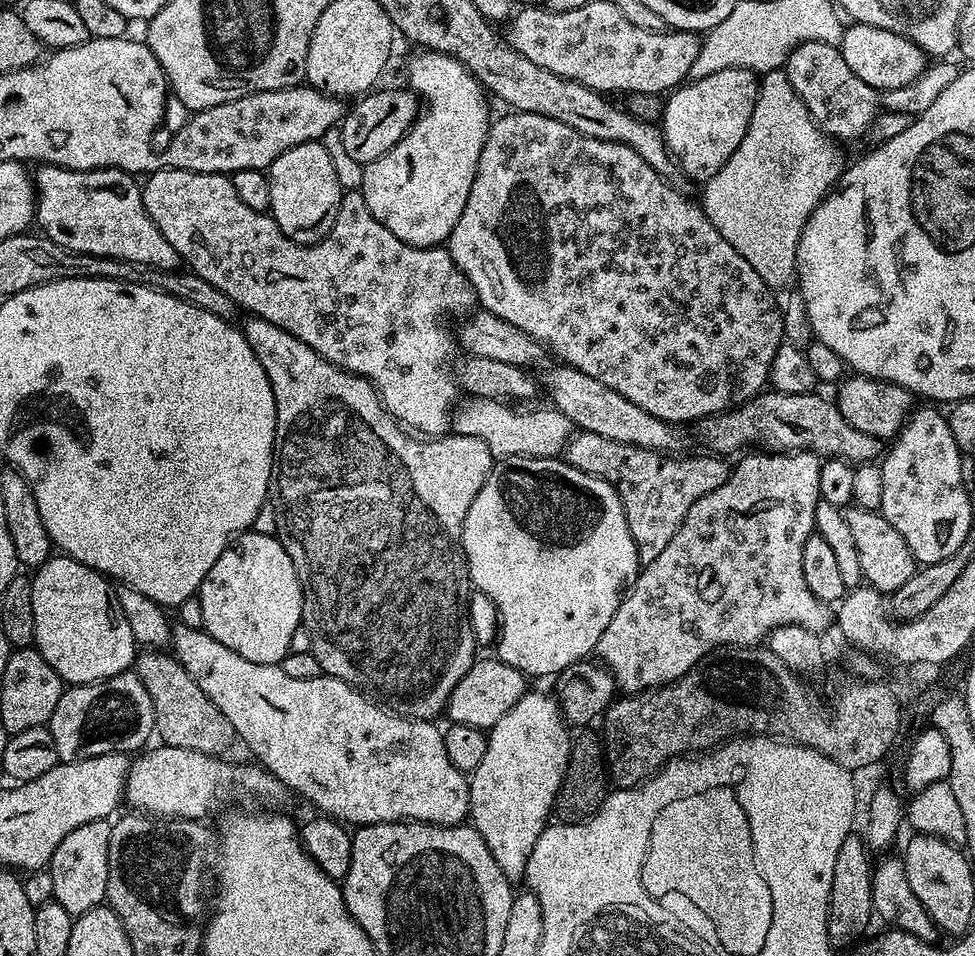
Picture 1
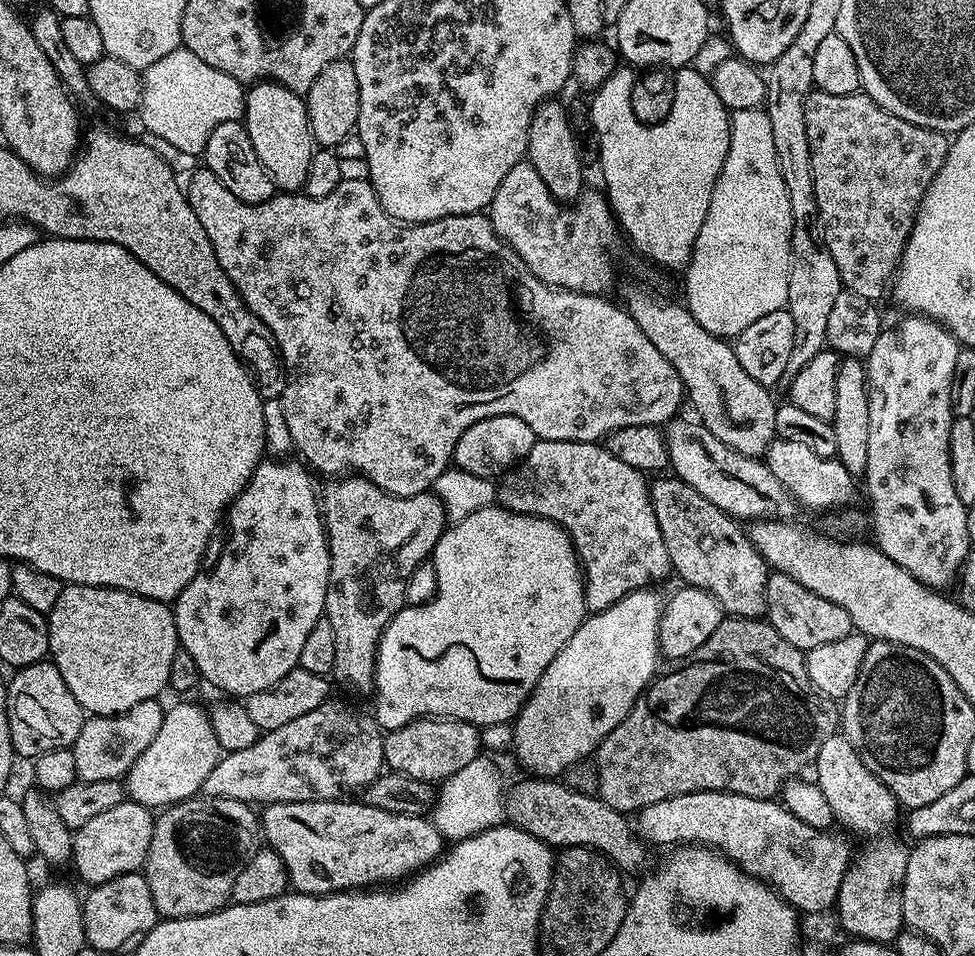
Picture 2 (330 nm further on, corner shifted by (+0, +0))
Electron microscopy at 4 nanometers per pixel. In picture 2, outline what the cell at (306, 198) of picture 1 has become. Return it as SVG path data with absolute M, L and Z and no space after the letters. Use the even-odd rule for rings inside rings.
M271 82L254 84L247 89L244 98L242 123L277 189L284 194L299 193L306 182L314 151L312 131L308 125L308 106L301 93L291 92L286 90L286 86Z

